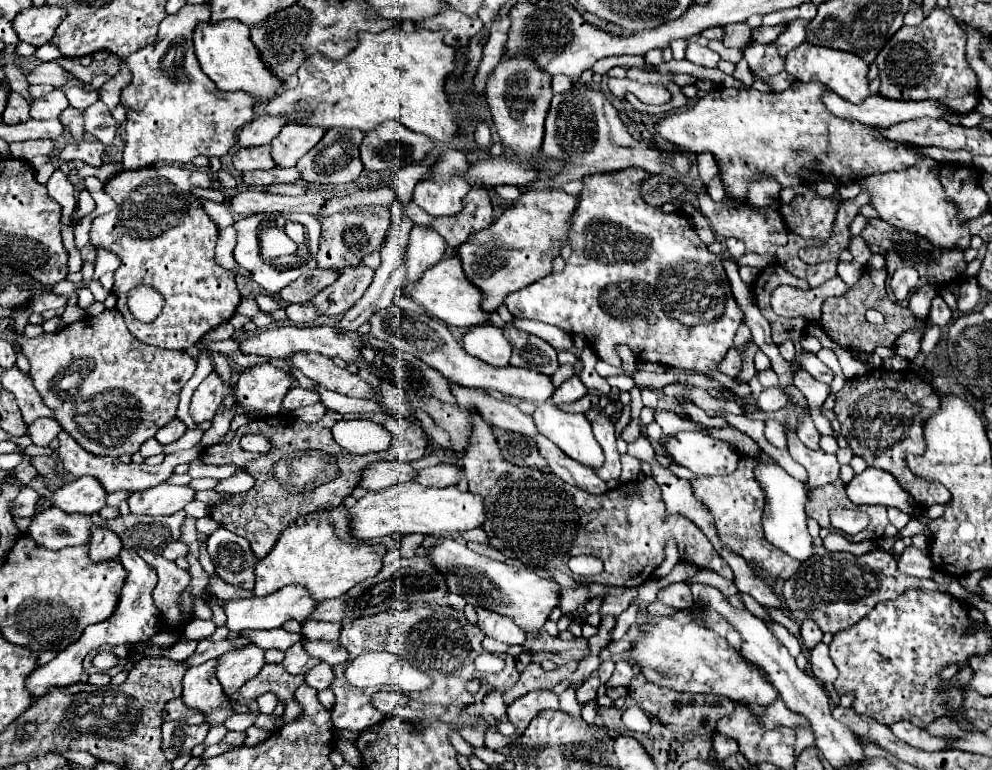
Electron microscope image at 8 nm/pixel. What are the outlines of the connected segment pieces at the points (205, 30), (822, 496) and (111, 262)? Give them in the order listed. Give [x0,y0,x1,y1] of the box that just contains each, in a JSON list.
[[193,22,283,102],[805,482,851,530],[93,248,119,280]]

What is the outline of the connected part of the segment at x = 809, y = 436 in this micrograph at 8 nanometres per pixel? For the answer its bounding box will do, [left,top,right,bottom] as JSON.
[797,412,819,450]

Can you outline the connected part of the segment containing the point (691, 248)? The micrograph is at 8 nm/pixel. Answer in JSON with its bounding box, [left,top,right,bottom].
[505,168,751,397]

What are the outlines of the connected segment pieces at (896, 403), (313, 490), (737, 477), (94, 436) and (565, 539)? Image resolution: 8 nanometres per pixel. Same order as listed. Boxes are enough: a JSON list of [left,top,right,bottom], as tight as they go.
[[835,368,945,506],[201,412,431,560],[691,456,801,580],[13,305,197,456],[461,414,733,588]]

